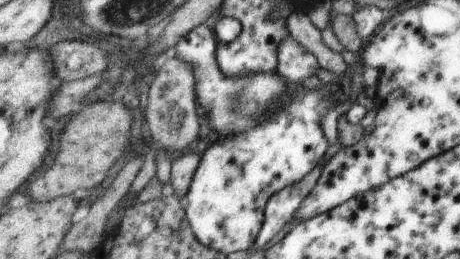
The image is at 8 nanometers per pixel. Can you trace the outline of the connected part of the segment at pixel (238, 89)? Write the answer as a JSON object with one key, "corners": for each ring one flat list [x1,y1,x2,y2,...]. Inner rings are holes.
{"corners":[[211,22,201,24,199,27,191,30,190,33,175,46,175,57,191,64,194,68,199,111,201,111,201,115,204,115,208,120,210,129,216,132,218,137,225,137,225,135,242,134,254,130,259,124,263,123,263,119,267,117,267,113,269,113,269,109,273,107,273,103,279,101,279,99,283,99,283,97,287,97,289,85,287,85,288,81,285,81,276,71,251,74,250,78,230,78,228,75,225,75,225,72,218,64,218,42]]}

